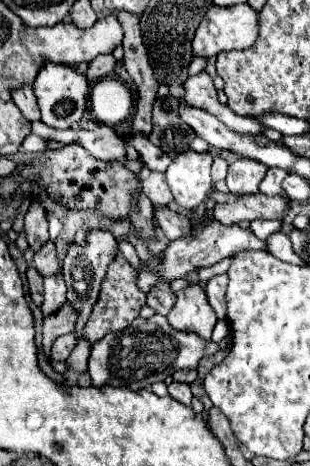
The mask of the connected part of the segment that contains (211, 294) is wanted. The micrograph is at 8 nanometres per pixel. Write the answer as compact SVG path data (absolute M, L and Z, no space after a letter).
M227 274L213 276L207 282L207 288L205 288L207 298L209 298L209 304L215 310L217 318L221 318L221 320L227 320L225 318L225 288L227 288Z

